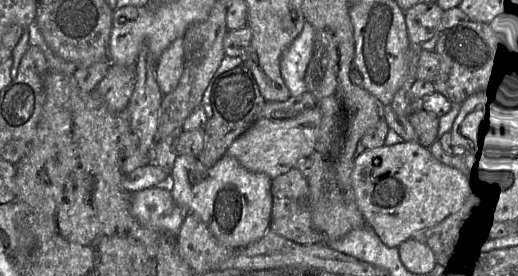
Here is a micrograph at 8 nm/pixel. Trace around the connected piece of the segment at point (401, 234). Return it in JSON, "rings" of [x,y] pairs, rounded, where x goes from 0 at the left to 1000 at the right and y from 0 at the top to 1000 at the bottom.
{"rings":[[[807,511],[705,540],[683,576],[678,659],[708,815],[753,899],[770,899],[803,844],[853,804],[884,757],[907,688],[907,659],[890,620],[838,572]]]}

